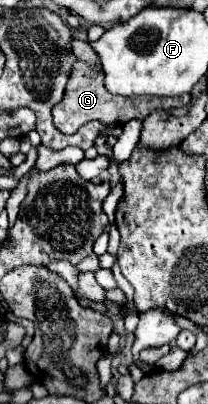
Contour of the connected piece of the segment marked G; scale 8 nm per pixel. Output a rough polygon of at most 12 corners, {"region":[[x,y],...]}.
{"region":[[74,61],[54,125],[76,133],[88,121],[120,127],[184,97],[108,95],[104,73]]}

